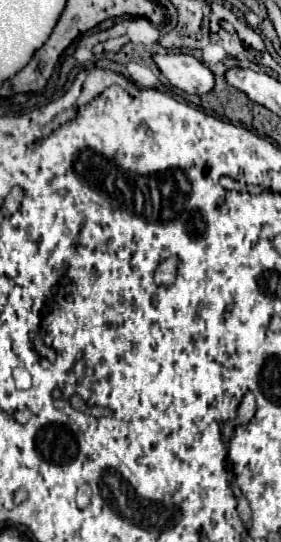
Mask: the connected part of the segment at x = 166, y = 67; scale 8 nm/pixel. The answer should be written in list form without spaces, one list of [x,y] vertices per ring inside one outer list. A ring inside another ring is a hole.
[[[166,53],[166,55],[152,55],[156,67],[162,75],[180,91],[204,95],[212,91],[214,77],[210,69],[192,55],[184,53]]]

